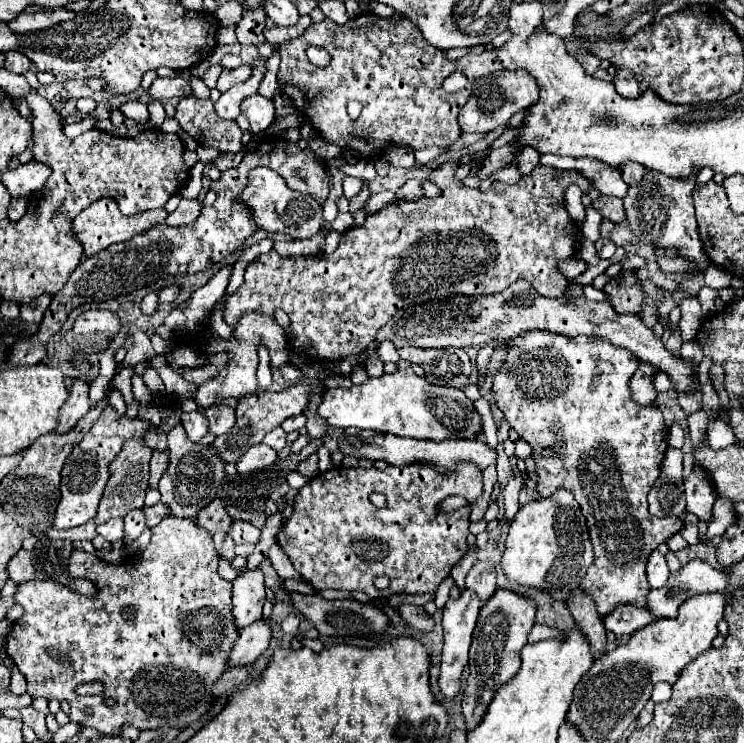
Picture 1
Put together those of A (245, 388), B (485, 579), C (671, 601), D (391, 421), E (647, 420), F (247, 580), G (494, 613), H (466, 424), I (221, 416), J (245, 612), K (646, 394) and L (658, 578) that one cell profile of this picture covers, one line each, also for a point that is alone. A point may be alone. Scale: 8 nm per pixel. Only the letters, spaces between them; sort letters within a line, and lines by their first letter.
A
B
C
D H
E
F J
G
I
K
L

